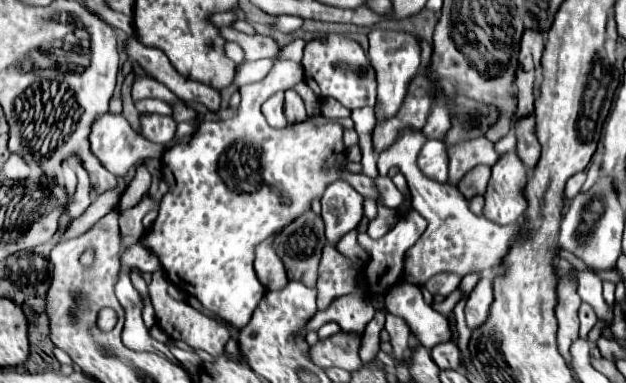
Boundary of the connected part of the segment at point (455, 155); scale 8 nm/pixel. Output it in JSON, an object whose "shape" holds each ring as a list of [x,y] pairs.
{"shape":[[[481,137],[481,141],[469,141],[469,145],[461,145],[461,149],[447,149],[449,151],[449,183],[457,185],[457,181],[475,165],[489,165],[493,167],[501,155],[495,151],[495,145]]]}

